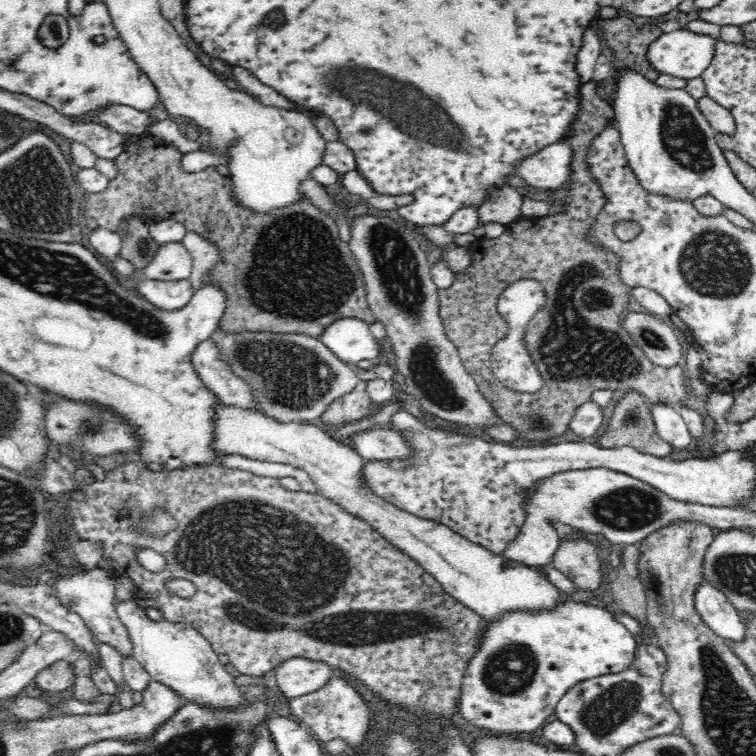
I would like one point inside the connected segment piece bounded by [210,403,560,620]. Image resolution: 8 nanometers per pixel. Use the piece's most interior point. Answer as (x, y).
(489, 584)

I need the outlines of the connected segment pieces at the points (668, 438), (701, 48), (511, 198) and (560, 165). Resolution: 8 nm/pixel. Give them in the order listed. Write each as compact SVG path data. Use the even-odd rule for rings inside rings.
M652 404L651 413L659 437L674 449L684 449L692 442L692 435L676 407Z
M680 28L652 40L646 50L646 61L658 74L690 80L708 66L714 44L715 38Z
M507 185L490 188L487 191L485 202L478 207L480 223L486 225L494 222L506 226L516 222L522 217L523 197Z
M566 140L549 144L514 164L514 175L535 189L555 189L570 180L573 148Z

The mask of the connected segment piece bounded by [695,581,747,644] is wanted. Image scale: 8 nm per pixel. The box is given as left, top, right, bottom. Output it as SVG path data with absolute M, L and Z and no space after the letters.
M703 581L695 592L695 607L701 619L726 643L744 640L747 625L724 593Z

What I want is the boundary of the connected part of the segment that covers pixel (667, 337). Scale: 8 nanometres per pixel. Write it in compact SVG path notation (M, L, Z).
M630 310L624 314L622 326L652 363L670 368L683 359L682 344L678 342L673 328L657 315Z

